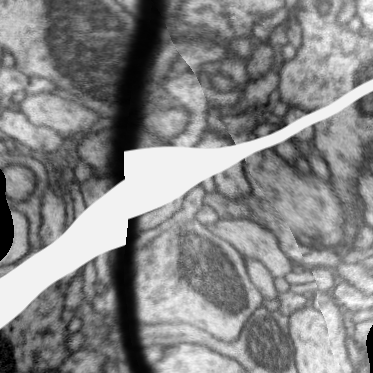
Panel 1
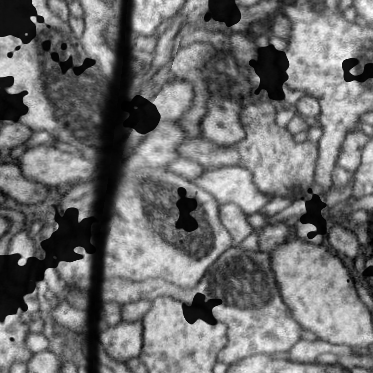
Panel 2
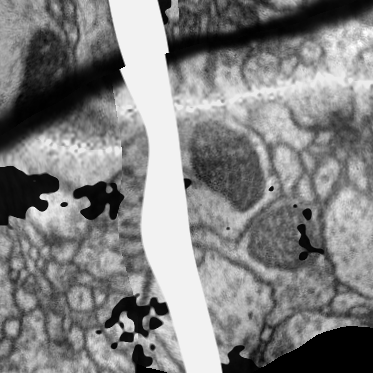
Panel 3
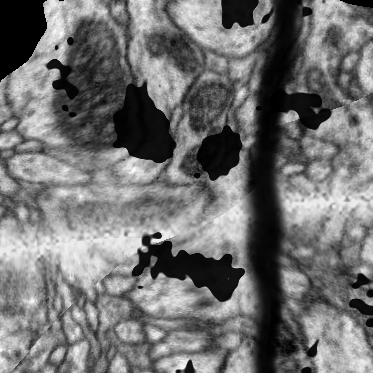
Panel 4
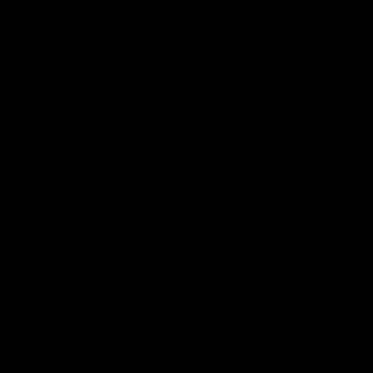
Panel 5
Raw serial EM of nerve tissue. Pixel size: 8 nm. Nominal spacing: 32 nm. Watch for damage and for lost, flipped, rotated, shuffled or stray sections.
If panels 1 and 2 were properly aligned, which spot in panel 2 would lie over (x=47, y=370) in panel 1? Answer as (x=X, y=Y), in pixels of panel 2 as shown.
(x=15, y=367)

